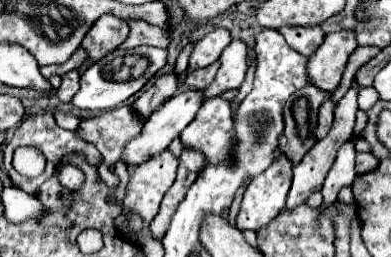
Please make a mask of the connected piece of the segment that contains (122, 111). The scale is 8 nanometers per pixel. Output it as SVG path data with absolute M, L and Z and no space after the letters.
M122 105L98 117L82 119L76 129L80 139L90 141L102 153L104 160L98 167L98 174L110 188L117 187L120 180L109 170L109 166L118 162L122 145L126 145L130 137L136 137L138 129L142 129L142 125L134 121L134 113L130 113L130 105Z

